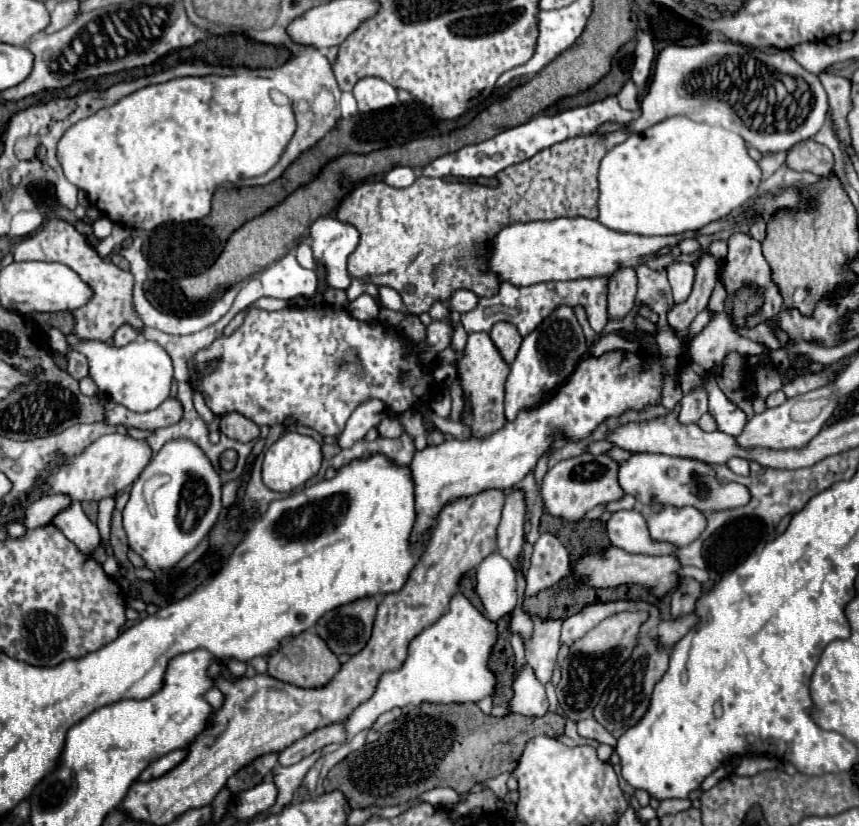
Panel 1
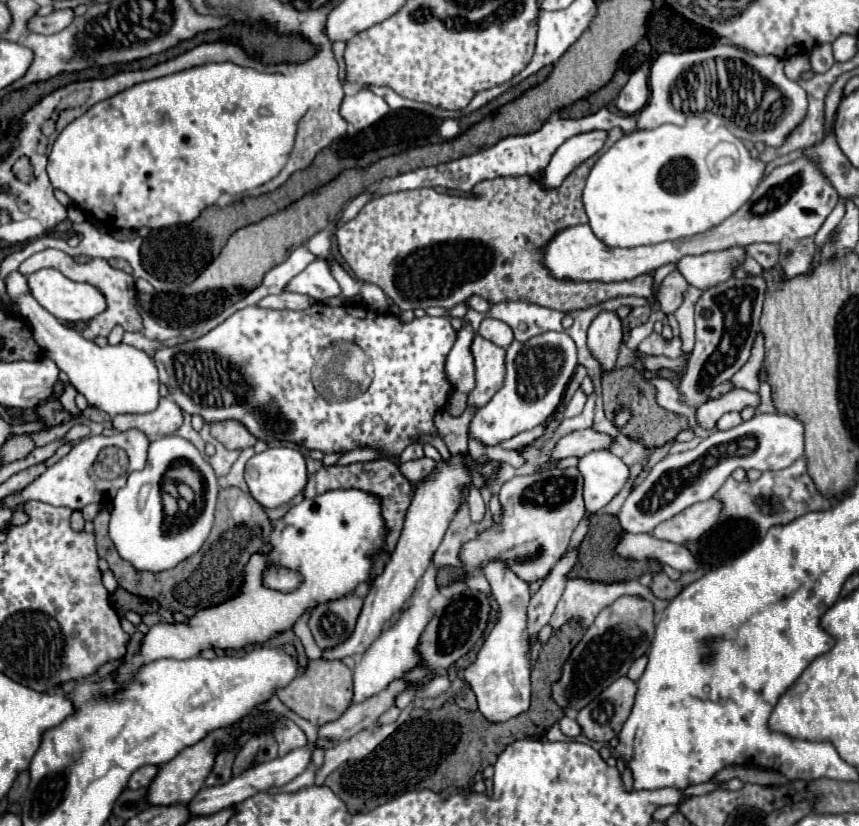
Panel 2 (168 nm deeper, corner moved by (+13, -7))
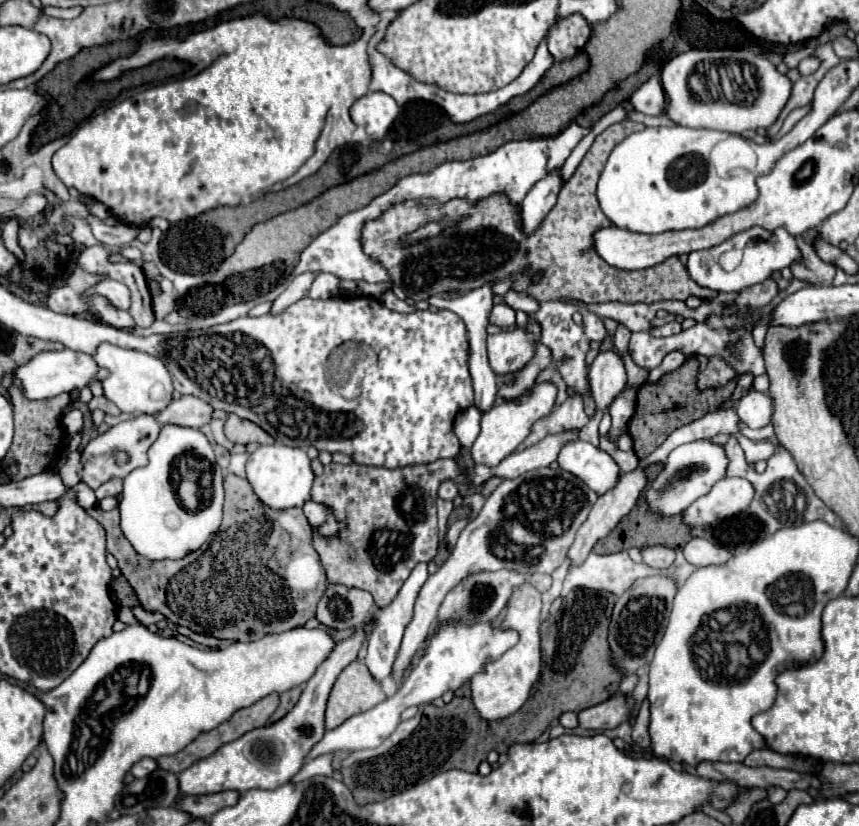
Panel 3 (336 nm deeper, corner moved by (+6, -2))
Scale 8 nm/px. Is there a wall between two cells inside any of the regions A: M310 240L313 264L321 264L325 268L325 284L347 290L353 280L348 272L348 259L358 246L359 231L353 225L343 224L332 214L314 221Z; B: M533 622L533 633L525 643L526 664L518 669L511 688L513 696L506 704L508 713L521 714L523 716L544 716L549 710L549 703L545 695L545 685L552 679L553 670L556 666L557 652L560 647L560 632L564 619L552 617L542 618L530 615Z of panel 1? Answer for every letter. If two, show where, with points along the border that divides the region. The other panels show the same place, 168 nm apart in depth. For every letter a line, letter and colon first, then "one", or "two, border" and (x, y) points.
A: one
B: two, border (526, 662), (535, 674), (544, 685)

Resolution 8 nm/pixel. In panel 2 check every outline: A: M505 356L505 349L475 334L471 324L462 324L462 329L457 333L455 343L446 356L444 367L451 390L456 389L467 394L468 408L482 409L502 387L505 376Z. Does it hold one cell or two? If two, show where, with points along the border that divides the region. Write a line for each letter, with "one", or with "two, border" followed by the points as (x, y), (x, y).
A: two, border (475, 334), (469, 347), (473, 359), (474, 385), (466, 393)

